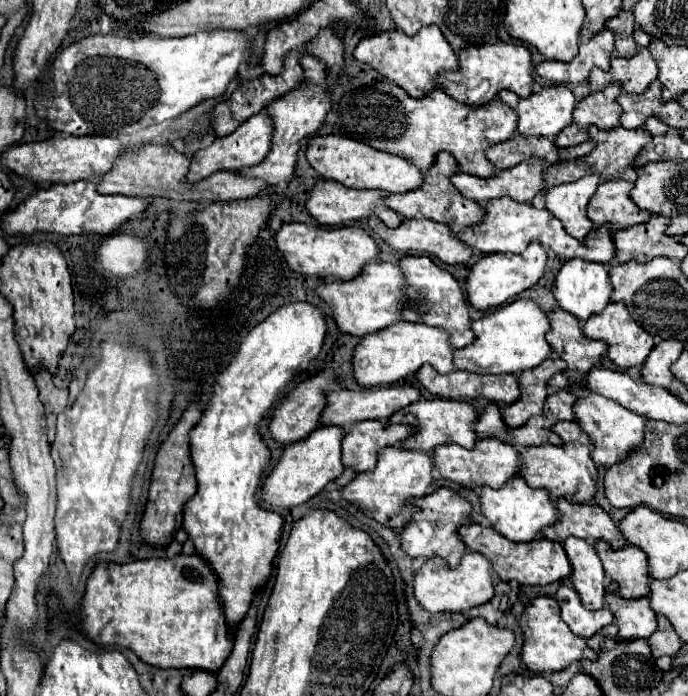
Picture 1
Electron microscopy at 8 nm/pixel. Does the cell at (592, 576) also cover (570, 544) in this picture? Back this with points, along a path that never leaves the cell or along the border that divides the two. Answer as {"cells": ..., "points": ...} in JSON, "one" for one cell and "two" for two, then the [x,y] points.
{"cells":"one","points":[[585,554]]}

